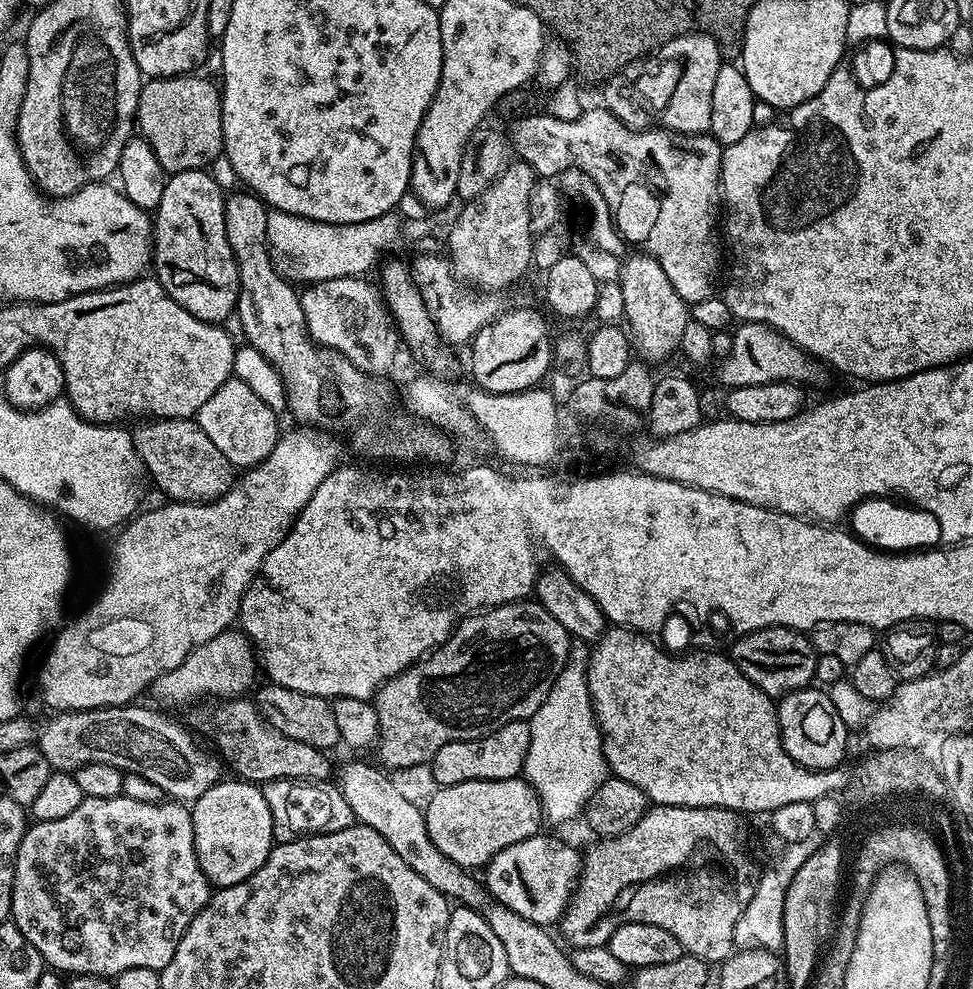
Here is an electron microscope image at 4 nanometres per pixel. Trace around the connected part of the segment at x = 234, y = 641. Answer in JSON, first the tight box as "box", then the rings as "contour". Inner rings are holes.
{"box":[150,630,258,709],"contour":[[[229,630],[218,634],[218,638],[210,638],[210,642],[194,649],[177,668],[157,678],[151,686],[150,696],[157,700],[157,705],[165,704],[160,705],[165,709],[175,704],[188,706],[205,698],[240,698],[255,682],[256,672],[258,676],[258,656],[252,641],[243,631]]]}

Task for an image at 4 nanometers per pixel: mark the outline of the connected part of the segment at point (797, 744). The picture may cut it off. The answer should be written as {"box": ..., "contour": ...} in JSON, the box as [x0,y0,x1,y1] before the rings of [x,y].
{"box":[776,686,850,768],"contour":[[[809,686],[788,692],[779,697],[776,717],[780,723],[782,746],[794,762],[803,768],[839,768],[845,763],[844,751],[848,748],[850,730],[838,718],[838,710],[834,710],[834,702],[827,691],[820,686]]]}

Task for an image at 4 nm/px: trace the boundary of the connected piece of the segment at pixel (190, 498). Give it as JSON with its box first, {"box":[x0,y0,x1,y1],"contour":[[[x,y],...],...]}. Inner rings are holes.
{"box":[131,417,236,503],"contour":[[[159,417],[139,424],[142,425],[131,429],[132,441],[145,473],[167,495],[167,499],[177,503],[204,503],[217,500],[232,488],[236,469],[194,418]]]}

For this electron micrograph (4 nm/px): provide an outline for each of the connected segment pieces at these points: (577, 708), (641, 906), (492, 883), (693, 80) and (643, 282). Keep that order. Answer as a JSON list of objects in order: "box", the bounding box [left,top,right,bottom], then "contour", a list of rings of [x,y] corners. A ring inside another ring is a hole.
[{"box":[523,643,609,824],"contour":[[[587,643],[572,645],[572,656],[556,676],[554,686],[528,721],[530,726],[530,750],[526,754],[523,779],[532,785],[540,799],[543,819],[552,824],[564,824],[581,815],[590,798],[609,779],[608,763],[604,757],[604,737],[600,735],[600,723],[592,709],[588,689],[588,670],[583,659],[589,655]]]},{"box":[627,872,742,966],"contour":[[[706,872],[672,874],[667,878],[650,880],[627,897],[627,919],[662,926],[662,930],[678,938],[687,955],[702,958],[712,966],[719,965],[734,951],[734,926],[742,907],[741,897],[736,897],[720,880],[723,879]]]},{"box":[482,834,582,926],"contour":[[[537,834],[522,842],[514,842],[514,846],[506,846],[506,850],[498,850],[498,854],[494,854],[492,861],[483,869],[482,883],[497,903],[504,904],[514,914],[521,915],[536,924],[551,926],[550,924],[555,925],[561,919],[559,916],[564,911],[566,913],[569,911],[572,894],[580,879],[582,856],[566,841],[559,840],[556,836],[544,835]]]},{"box":[662,32,722,136],"contour":[[[686,32],[682,36],[667,41],[667,55],[672,58],[679,58],[683,68],[681,77],[678,79],[678,86],[671,95],[669,104],[662,111],[663,127],[669,132],[681,132],[687,136],[698,136],[708,132],[710,126],[710,109],[714,99],[714,81],[718,79],[718,70],[722,63],[722,50],[716,44],[716,39],[709,36],[707,32]]]},{"box":[620,254,690,362],"contour":[[[636,254],[620,265],[620,300],[624,303],[624,316],[628,319],[626,328],[634,337],[634,348],[639,359],[644,362],[664,360],[679,349],[682,333],[686,331],[690,319],[689,305],[674,290],[670,278],[658,266],[656,259],[647,254]]]}]

